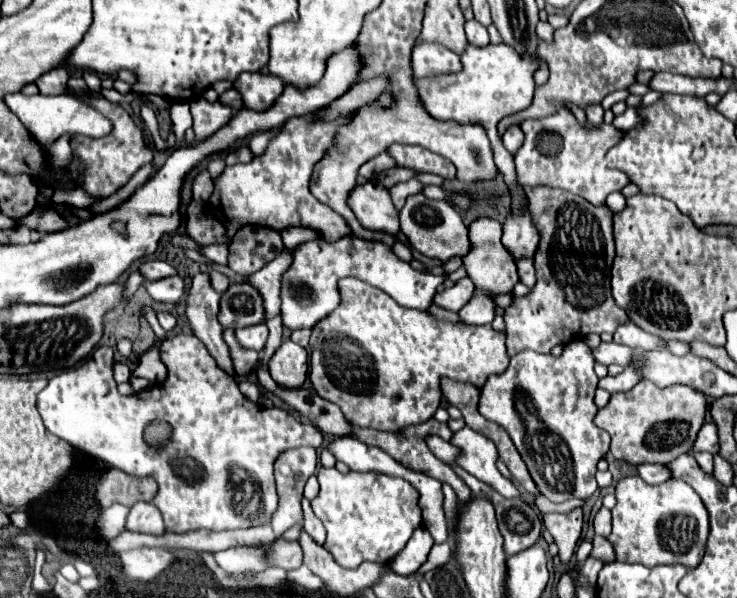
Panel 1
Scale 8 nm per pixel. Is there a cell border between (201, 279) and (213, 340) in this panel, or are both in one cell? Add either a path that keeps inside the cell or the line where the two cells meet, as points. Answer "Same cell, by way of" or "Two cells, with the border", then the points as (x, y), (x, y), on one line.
Same cell, by way of (214, 310)

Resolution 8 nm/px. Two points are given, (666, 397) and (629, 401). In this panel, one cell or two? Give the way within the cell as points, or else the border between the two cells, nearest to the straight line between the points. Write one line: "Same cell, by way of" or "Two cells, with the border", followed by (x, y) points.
Same cell, by way of (649, 406)

